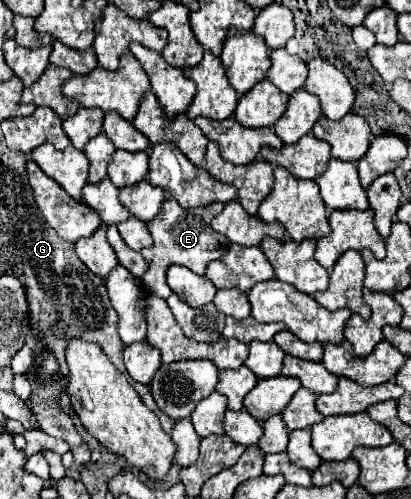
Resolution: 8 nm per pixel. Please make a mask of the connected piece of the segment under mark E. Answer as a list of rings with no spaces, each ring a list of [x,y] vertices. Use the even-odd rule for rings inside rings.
[[[165,200],[163,204],[163,210],[155,216],[153,222],[147,222],[147,228],[153,236],[153,244],[149,248],[143,248],[141,254],[143,258],[147,260],[149,268],[147,272],[141,276],[141,286],[145,292],[149,294],[155,294],[155,296],[161,296],[163,300],[169,298],[171,294],[171,288],[167,286],[167,280],[165,280],[165,274],[169,270],[169,266],[173,264],[179,264],[179,266],[185,266],[189,270],[193,270],[195,274],[203,276],[205,274],[205,268],[209,262],[221,258],[227,248],[229,248],[229,242],[211,230],[209,222],[223,210],[223,204],[211,204],[209,208],[193,208],[193,210],[183,210],[177,200]]]

